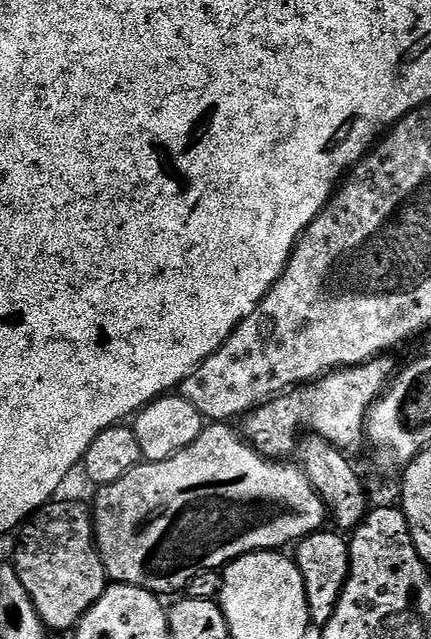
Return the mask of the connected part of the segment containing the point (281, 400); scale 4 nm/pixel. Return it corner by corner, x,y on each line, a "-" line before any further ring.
389,357
368,359
354,367
330,371
320,379
292,388
250,411
243,419
244,438
259,454
274,461
288,460
289,454
298,450
302,433
323,437
334,443
338,451
352,452
352,447
359,446
366,438
365,421
369,418
369,408
381,398
394,374
395,366

